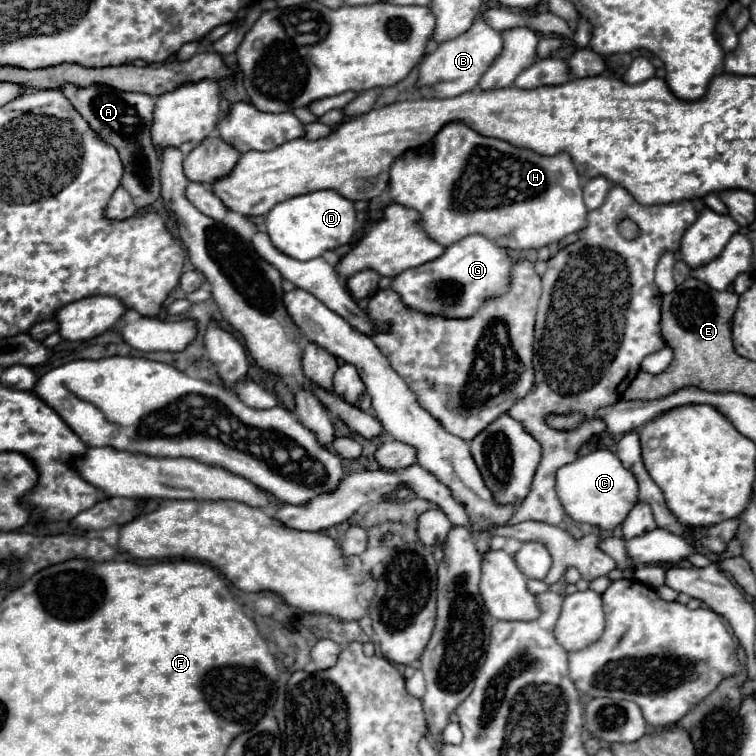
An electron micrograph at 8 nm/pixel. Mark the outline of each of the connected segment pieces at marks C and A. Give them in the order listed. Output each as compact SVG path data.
M594 450L570 464L564 464L556 472L556 492L566 514L574 522L586 522L602 530L620 526L628 510L638 502L636 478L632 478L630 470L624 470L622 462L610 450Z
M64 86L62 94L72 102L72 106L88 120L90 128L112 144L124 164L122 186L132 194L136 208L146 208L160 198L160 148L150 138L152 110L156 104L154 96L142 92L120 92L108 86Z

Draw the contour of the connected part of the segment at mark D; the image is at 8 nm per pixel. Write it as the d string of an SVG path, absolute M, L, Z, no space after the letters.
M318 190L278 202L266 214L266 228L276 250L296 260L312 260L352 240L356 234L356 210L354 204L336 190Z

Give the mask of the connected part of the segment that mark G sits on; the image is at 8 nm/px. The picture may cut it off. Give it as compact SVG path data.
M472 234L448 246L446 254L440 258L398 274L392 280L390 288L408 308L420 310L422 314L442 318L470 318L484 302L498 298L510 290L514 266L516 258L512 258L506 248L496 246L482 234Z

